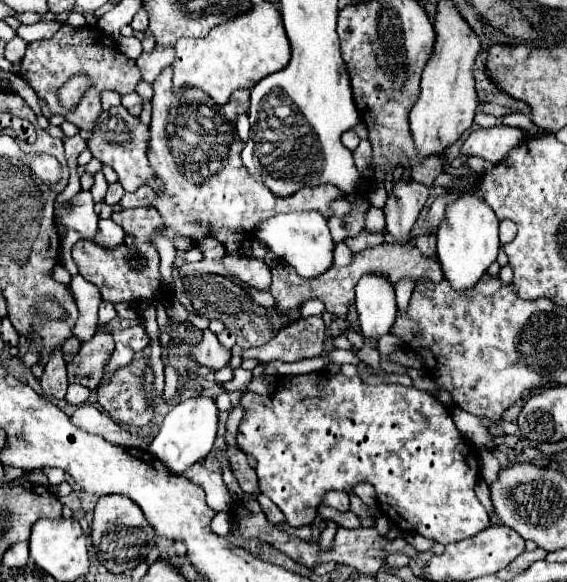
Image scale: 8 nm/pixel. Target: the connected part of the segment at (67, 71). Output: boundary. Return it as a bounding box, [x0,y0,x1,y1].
[21,25,141,131]

